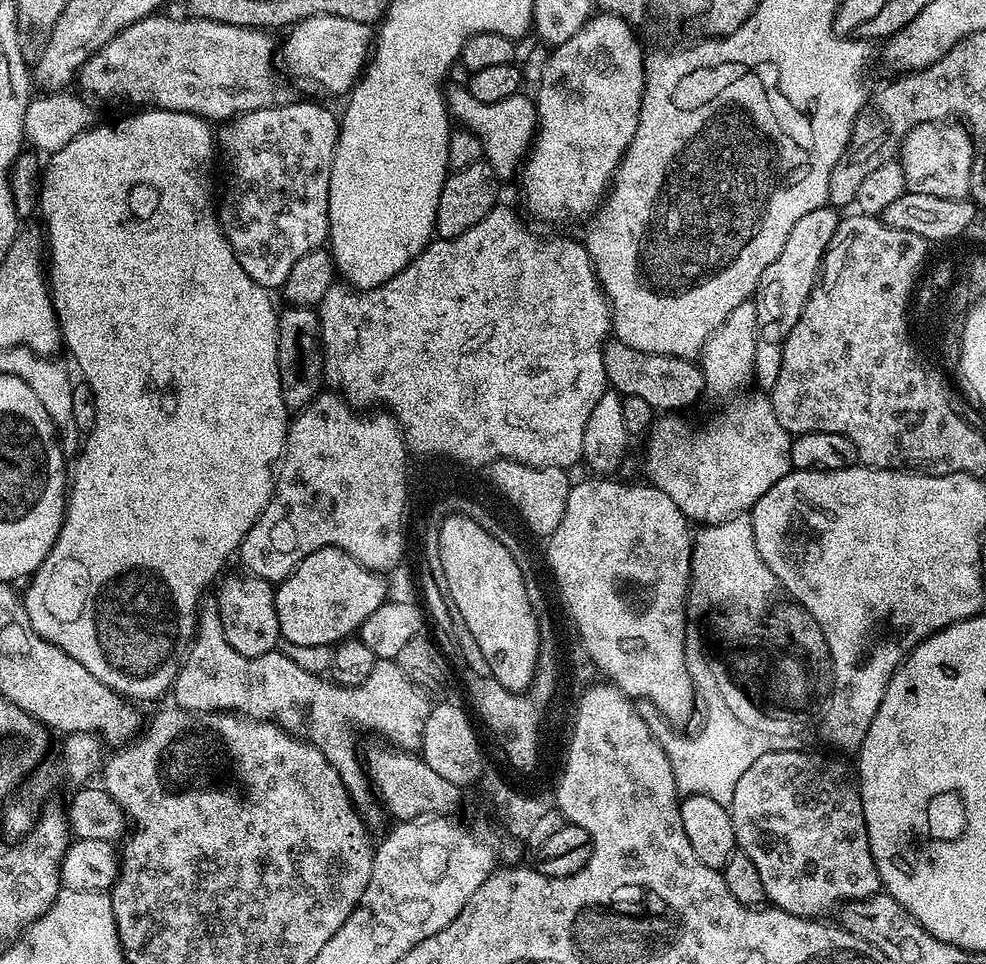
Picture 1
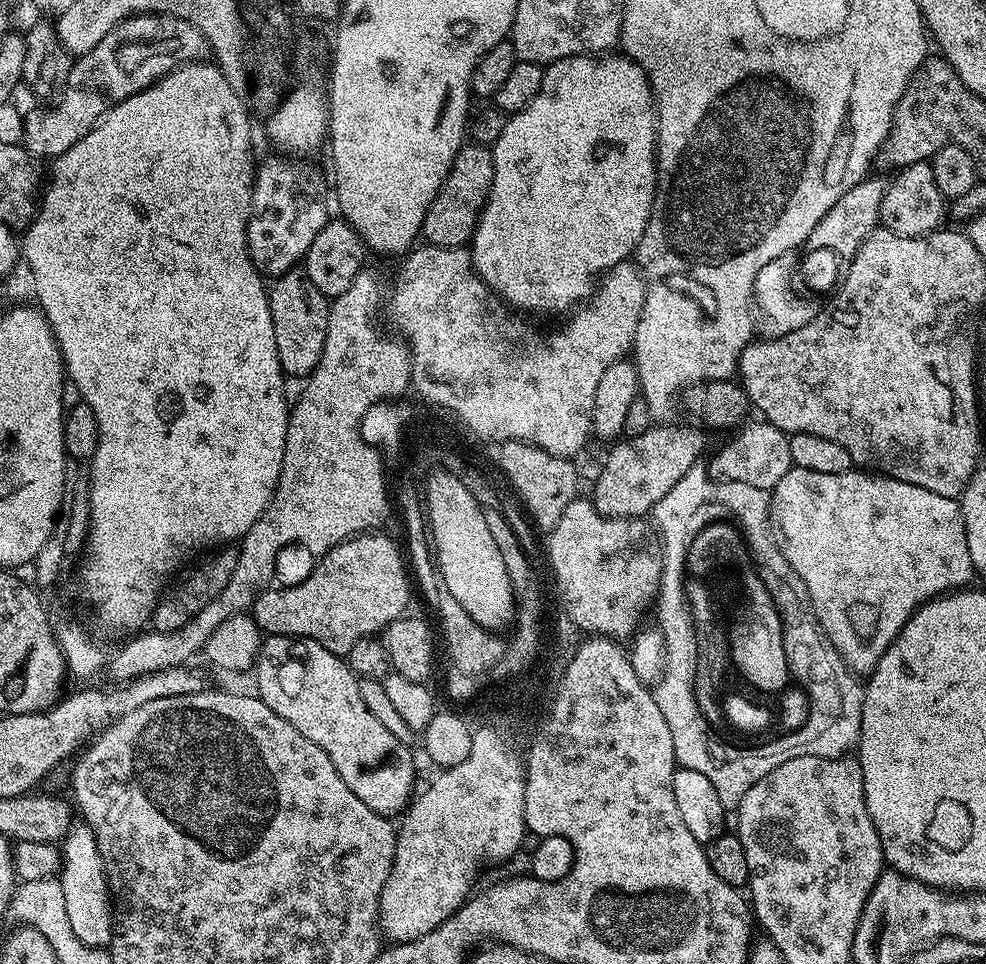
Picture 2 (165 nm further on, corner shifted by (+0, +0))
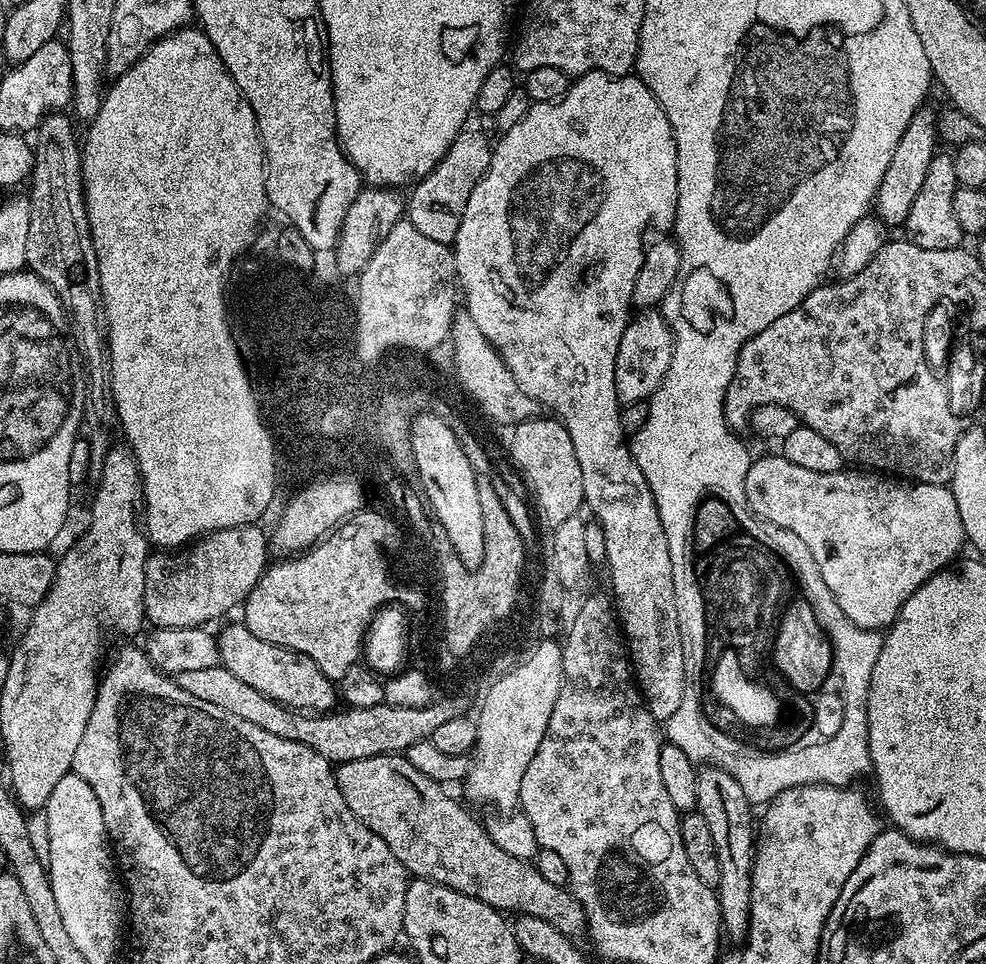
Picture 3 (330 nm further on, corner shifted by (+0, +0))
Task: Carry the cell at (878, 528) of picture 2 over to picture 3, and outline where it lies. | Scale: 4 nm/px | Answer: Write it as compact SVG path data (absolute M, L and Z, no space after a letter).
M776 454L776 456L764 456L761 460L760 457L753 459L746 474L746 498L748 505L761 520L767 520L769 524L777 524L780 528L798 534L798 538L802 538L802 542L810 546L810 554L814 554L814 562L818 562L818 570L822 570L822 578L826 586L830 586L830 594L834 594L834 602L842 606L842 614L846 614L850 622L863 628L884 630L891 626L896 621L896 615L902 610L906 598L910 598L910 594L914 594L914 590L918 590L918 586L925 584L933 574L949 567L959 557L956 555L959 554L960 547L965 547L966 544L962 518L958 514L958 502L954 502L951 487L942 484L905 482L903 479L893 478L888 474L877 474L872 470L841 470L834 474L818 474L814 470L794 466L794 462L790 462L784 455Z

